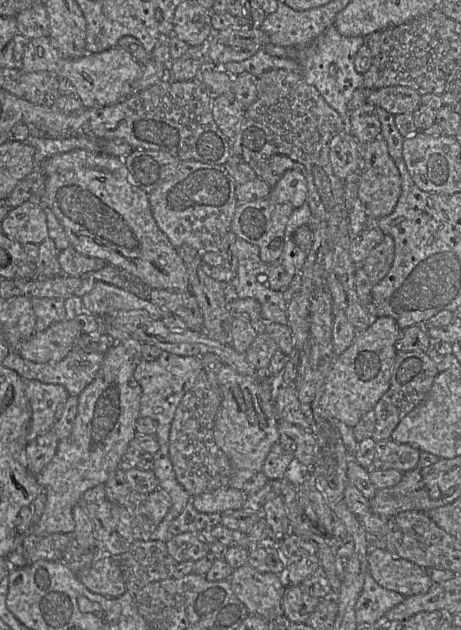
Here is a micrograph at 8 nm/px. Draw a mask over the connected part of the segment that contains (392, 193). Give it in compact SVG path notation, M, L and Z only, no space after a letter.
M377 138L362 145L361 169L359 171L358 198L365 206L366 215L379 219L391 214L401 194L401 177L393 159L388 153L387 143Z

